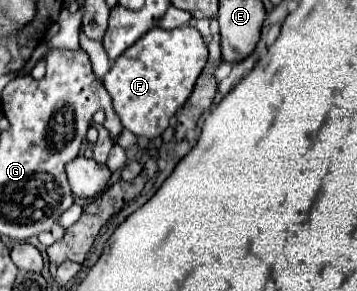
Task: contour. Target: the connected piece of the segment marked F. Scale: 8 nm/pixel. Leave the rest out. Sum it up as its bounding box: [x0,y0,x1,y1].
[103,25,207,141]

